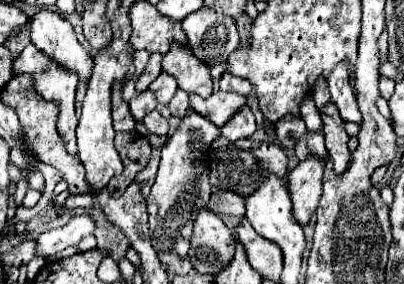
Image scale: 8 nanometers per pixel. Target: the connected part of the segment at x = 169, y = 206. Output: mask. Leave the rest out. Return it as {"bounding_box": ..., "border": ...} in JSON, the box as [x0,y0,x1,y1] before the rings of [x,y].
{"bounding_box":[147,110,221,258],"border":[[[187,110],[177,132],[169,136],[167,144],[161,150],[161,164],[155,178],[155,184],[151,186],[151,192],[147,196],[147,212],[149,212],[149,228],[151,228],[151,240],[155,250],[171,250],[177,252],[181,258],[187,256],[189,250],[189,238],[193,232],[193,222],[201,210],[201,206],[207,208],[207,202],[211,198],[211,184],[209,184],[209,164],[207,164],[207,150],[211,148],[211,142],[221,136],[221,130],[211,124],[201,114],[195,114],[195,110]]]}

